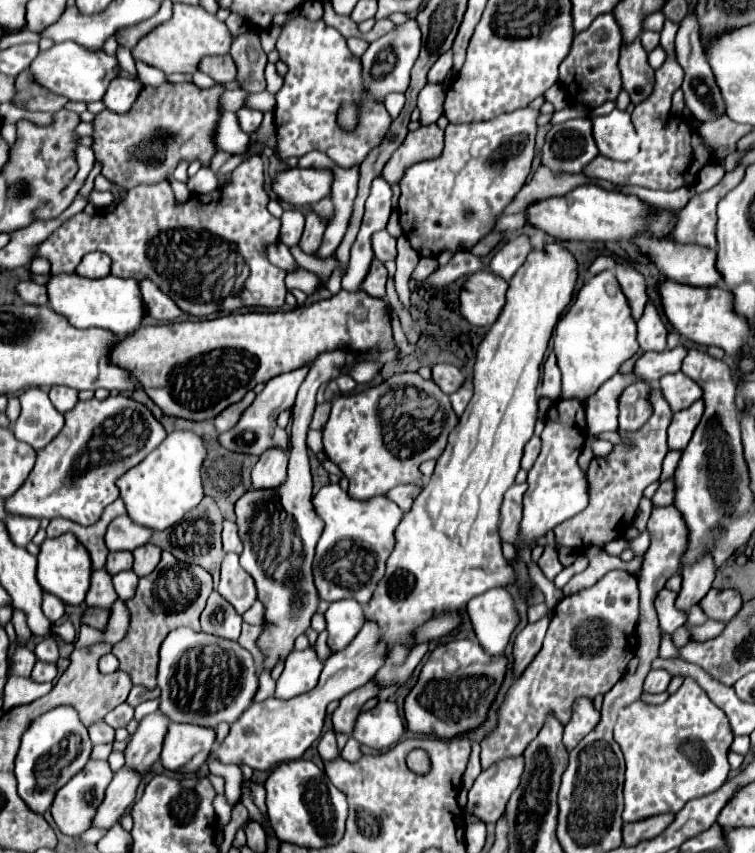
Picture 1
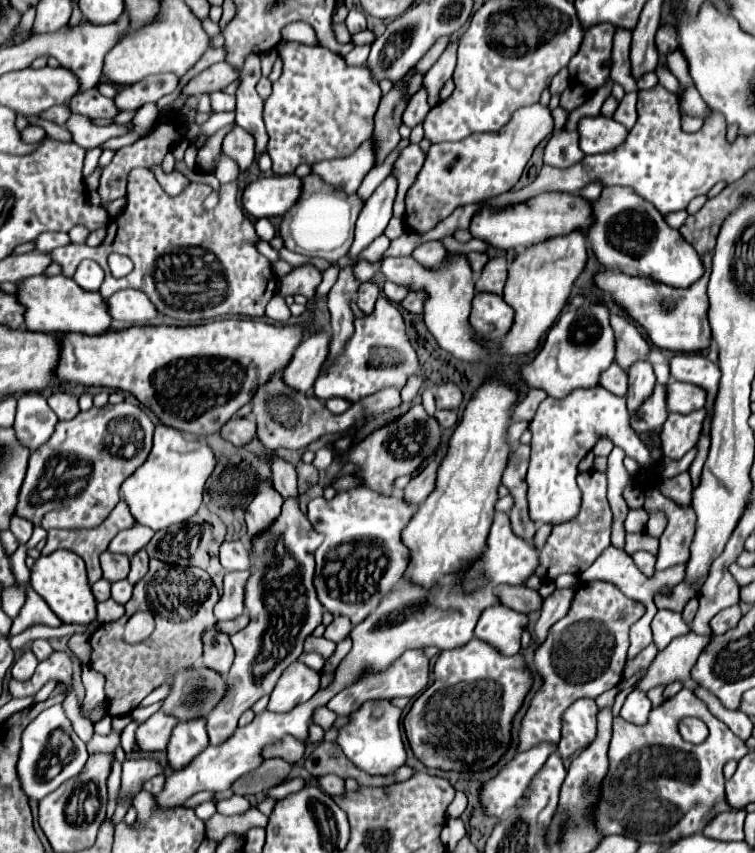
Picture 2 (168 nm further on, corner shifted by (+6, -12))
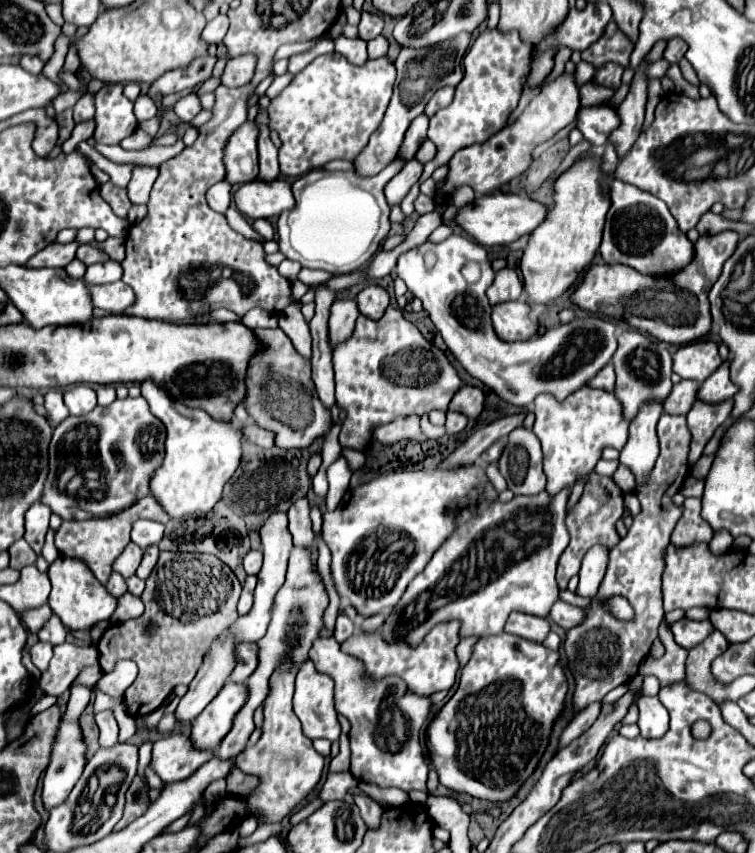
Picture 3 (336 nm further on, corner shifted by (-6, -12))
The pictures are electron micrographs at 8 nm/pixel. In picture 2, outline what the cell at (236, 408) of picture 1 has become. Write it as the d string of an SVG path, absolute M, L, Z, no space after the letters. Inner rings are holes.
M231 418L223 428L221 436L235 446L245 446L255 434L255 420L249 418Z

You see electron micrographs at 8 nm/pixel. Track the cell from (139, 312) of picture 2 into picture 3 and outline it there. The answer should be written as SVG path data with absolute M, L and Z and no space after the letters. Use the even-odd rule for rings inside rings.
M115 282L107 286L87 286L91 290L95 308L109 314L125 314L129 306L135 304L135 292L125 282Z

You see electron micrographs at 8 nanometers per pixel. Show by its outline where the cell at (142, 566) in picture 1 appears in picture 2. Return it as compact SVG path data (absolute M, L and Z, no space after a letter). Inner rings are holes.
M139 550L139 552L131 558L131 572L129 572L127 580L129 580L131 584L137 584L137 582L147 574L147 570L149 570L149 556L147 556L145 550Z

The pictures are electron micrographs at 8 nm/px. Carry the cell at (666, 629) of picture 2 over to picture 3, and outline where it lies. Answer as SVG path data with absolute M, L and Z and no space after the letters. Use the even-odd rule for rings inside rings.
M681 618L671 624L671 632L675 636L675 642L685 650L691 650L693 646L701 644L709 636L711 630L713 630L713 624L709 620L695 622L689 618Z

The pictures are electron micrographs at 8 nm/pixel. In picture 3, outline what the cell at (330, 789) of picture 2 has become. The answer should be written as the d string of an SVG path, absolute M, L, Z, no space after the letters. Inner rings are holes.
M353 794L353 802L355 802L357 808L361 810L361 818L365 820L365 824L367 824L369 828L379 826L379 816L381 816L383 808L381 808L375 800L371 800L371 798L363 796L363 794Z

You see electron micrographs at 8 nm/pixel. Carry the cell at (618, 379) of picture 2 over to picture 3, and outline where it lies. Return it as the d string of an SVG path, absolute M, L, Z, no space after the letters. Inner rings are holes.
M607 364L591 382L589 382L591 388L601 388L601 390L607 390L607 392L613 392L615 390L615 368L611 364Z

